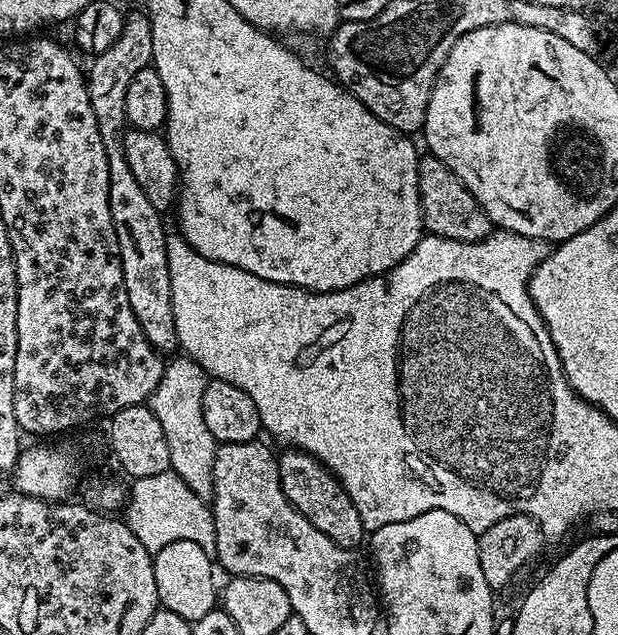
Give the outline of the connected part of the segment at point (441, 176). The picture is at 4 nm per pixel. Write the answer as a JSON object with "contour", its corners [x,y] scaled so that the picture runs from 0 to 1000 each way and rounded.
{"contour":[[[689,244],[676,255],[676,299],[683,321],[683,353],[691,369],[739,380],[775,380],[793,372],[790,339],[770,320],[764,301],[712,250]]]}

